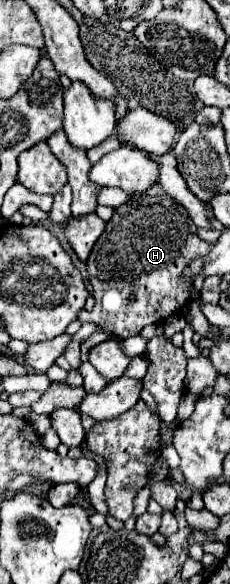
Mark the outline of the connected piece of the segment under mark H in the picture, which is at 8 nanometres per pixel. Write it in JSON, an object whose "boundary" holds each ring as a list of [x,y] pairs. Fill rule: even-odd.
{"boundary":[[[146,193],[130,197],[124,205],[114,209],[112,219],[106,223],[104,233],[94,243],[92,253],[86,261],[88,281],[94,289],[96,305],[92,311],[80,311],[78,321],[80,323],[90,321],[90,323],[98,325],[102,331],[126,339],[126,337],[138,335],[146,325],[164,323],[170,315],[180,315],[186,309],[186,305],[190,303],[188,287],[184,287],[184,267],[188,267],[188,263],[192,259],[204,257],[210,249],[212,249],[212,243],[202,241],[198,237],[196,225],[192,223],[188,211],[180,203],[176,203],[172,197],[146,195]],[[106,285],[108,287],[112,285],[120,293],[120,297],[122,297],[120,307],[110,307],[110,301],[106,301]]]}

